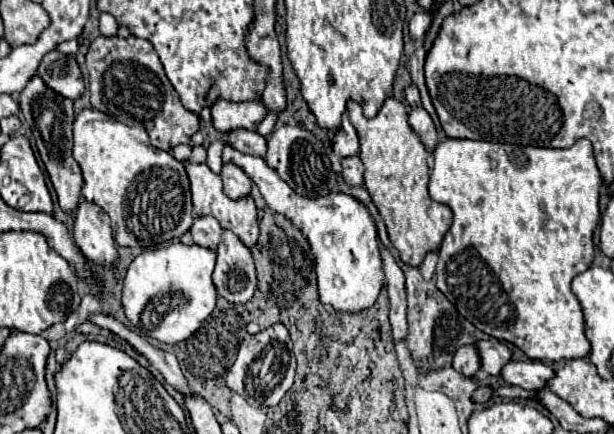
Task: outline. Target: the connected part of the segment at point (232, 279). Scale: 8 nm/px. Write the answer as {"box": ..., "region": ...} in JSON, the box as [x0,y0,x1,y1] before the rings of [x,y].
{"box":[213,229,257,303],"region":[[[229,229],[223,233],[223,239],[217,247],[217,265],[215,265],[215,273],[213,273],[213,283],[217,287],[219,297],[225,297],[229,303],[247,303],[253,297],[253,291],[255,291],[257,275],[255,275],[255,265],[253,265],[253,259],[251,259],[251,251]]]}

